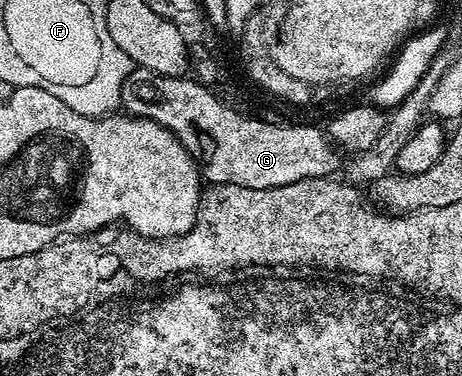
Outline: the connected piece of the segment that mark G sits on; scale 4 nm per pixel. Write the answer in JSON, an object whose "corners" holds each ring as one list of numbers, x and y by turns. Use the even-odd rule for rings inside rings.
{"corners":[[132,68,119,99,130,116,161,123,170,131,195,160,202,180,211,185,272,189,314,177,331,177,341,169,340,150,324,130,322,133,315,125,278,125,275,121,246,117,238,113,236,106,219,101,213,91,187,75,170,77]]}

